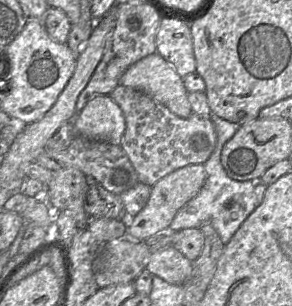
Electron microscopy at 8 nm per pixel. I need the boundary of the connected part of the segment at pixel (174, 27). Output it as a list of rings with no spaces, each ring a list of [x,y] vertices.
[[[177,20],[160,21],[156,35],[156,52],[183,78],[196,72],[190,27]]]

